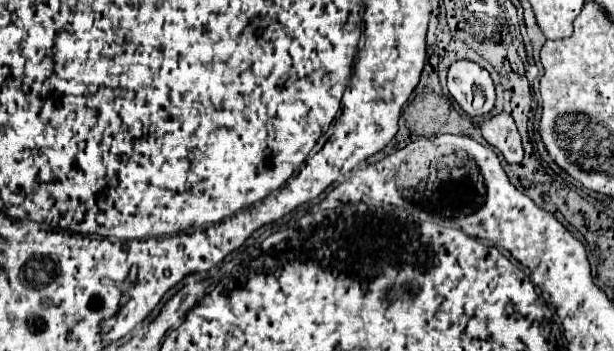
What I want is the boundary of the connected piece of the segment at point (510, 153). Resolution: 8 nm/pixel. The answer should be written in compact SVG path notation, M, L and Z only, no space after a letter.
M497 113L491 119L485 119L481 125L481 135L483 139L501 151L507 163L519 163L523 159L523 147L521 147L521 137L515 127L515 121L507 113Z

